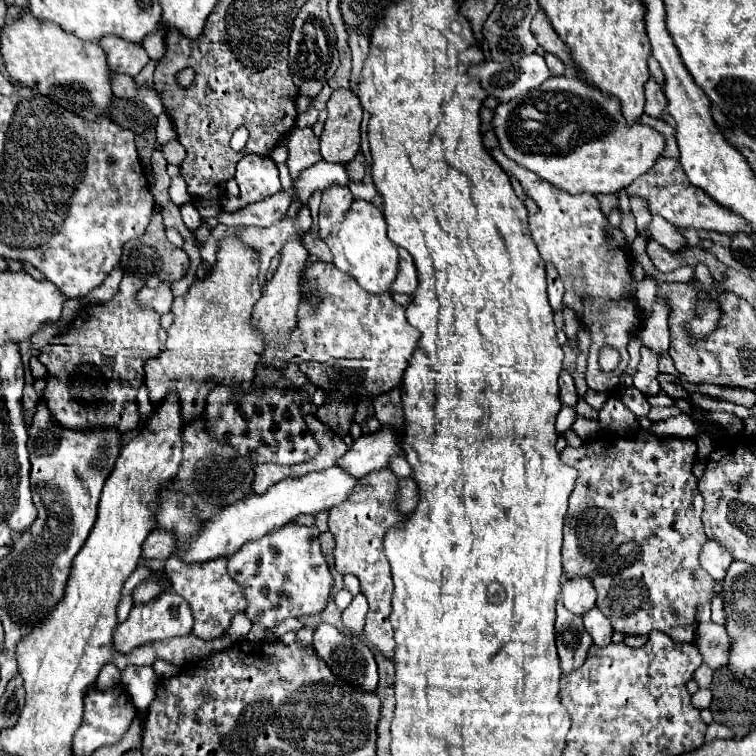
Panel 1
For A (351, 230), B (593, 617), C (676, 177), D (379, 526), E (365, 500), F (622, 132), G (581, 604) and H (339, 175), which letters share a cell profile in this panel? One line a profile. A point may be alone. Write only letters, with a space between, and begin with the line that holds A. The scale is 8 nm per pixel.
A
B
C
D E
F
G
H

